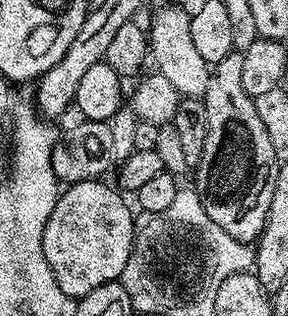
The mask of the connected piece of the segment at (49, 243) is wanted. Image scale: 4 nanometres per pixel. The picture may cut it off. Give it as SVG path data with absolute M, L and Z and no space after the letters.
M106 180L69 183L59 193L56 208L44 228L44 256L63 292L72 299L88 296L100 284L119 281L133 244L135 211Z

